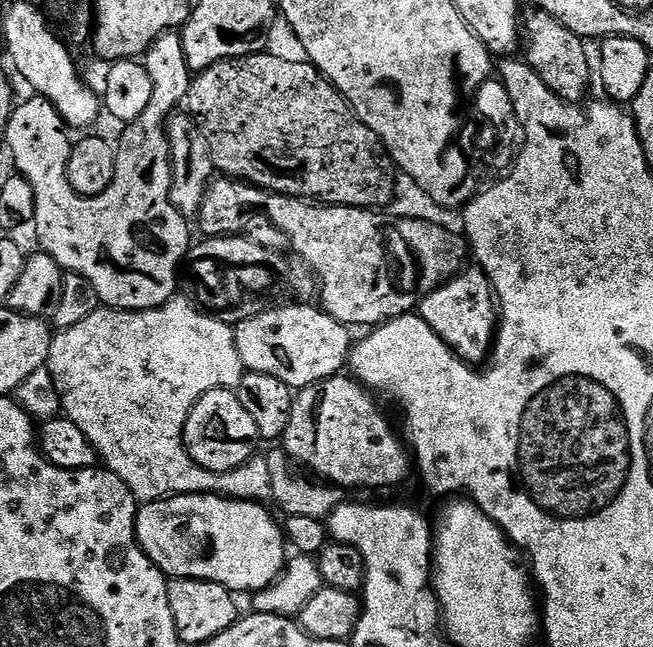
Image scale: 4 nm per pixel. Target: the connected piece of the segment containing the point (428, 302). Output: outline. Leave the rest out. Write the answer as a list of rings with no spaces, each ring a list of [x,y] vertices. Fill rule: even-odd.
[[[478,266],[465,272],[457,271],[451,280],[444,281],[439,288],[421,295],[418,314],[452,347],[459,360],[480,366],[489,359],[498,327],[498,305],[488,282],[488,277]],[[481,363],[481,364],[480,364]]]

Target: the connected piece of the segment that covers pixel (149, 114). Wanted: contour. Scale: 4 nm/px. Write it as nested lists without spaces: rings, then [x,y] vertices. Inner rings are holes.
[[[179,31],[163,32],[160,37],[152,45],[148,51],[144,53],[142,62],[146,66],[146,74],[150,74],[150,82],[154,82],[154,94],[150,98],[150,106],[146,106],[146,110],[142,110],[142,115],[138,119],[127,125],[123,129],[124,137],[121,138],[120,144],[115,145],[116,149],[116,173],[110,182],[110,186],[97,196],[80,196],[70,186],[68,181],[68,156],[72,152],[72,144],[68,140],[69,133],[65,131],[66,125],[64,119],[60,117],[60,112],[53,106],[44,96],[33,95],[32,100],[24,100],[15,105],[12,109],[12,116],[8,119],[8,134],[6,143],[8,143],[8,152],[12,155],[12,160],[16,163],[15,171],[26,178],[26,182],[30,182],[30,190],[34,190],[34,218],[36,219],[34,231],[40,239],[38,244],[39,251],[50,254],[50,258],[54,258],[54,262],[58,262],[58,266],[65,272],[73,272],[74,274],[82,274],[82,278],[86,278],[86,282],[90,282],[90,286],[94,286],[94,290],[98,294],[101,305],[110,308],[120,308],[123,312],[141,312],[142,310],[150,310],[157,308],[166,303],[167,300],[173,299],[177,295],[176,292],[176,271],[179,270],[180,264],[185,263],[186,257],[190,252],[190,239],[188,240],[188,224],[189,221],[182,215],[178,214],[178,210],[174,210],[174,206],[170,202],[170,182],[172,181],[172,171],[170,170],[170,162],[168,161],[168,129],[166,121],[172,115],[176,104],[187,101],[188,91],[192,85],[194,73],[188,69],[186,56],[182,50],[182,38]]]

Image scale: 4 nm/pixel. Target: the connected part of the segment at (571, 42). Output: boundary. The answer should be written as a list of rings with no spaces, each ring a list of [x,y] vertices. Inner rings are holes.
[[[539,10],[523,13],[522,52],[524,48],[526,63],[536,71],[538,78],[542,78],[542,82],[546,82],[550,91],[570,104],[579,105],[583,101],[580,99],[588,92],[588,83],[594,80],[593,65],[592,68],[588,65],[587,47],[584,37],[574,34],[574,30],[566,30],[566,26],[550,14]]]

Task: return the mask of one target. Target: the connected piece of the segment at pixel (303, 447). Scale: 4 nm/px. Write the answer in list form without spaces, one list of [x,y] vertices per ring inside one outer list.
[[[348,374],[331,376],[329,380],[301,388],[295,393],[292,402],[290,422],[282,437],[282,447],[297,465],[305,464],[313,477],[337,489],[392,488],[407,478],[408,468],[410,472],[410,452],[401,433],[392,429],[379,402],[381,403],[369,389]]]

